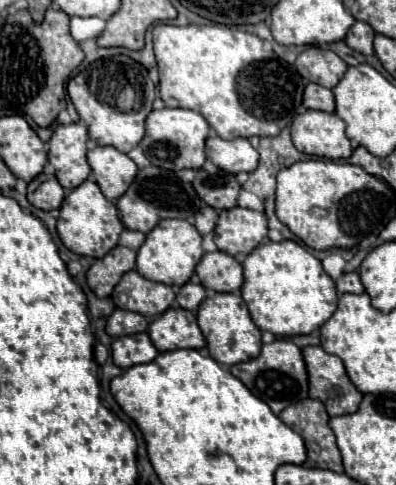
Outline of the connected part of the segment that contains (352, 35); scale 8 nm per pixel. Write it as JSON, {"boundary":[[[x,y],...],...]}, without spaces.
{"boundary":[[[355,21],[345,35],[345,43],[363,55],[373,55],[373,37],[375,31],[371,29],[371,25],[363,21]]]}

